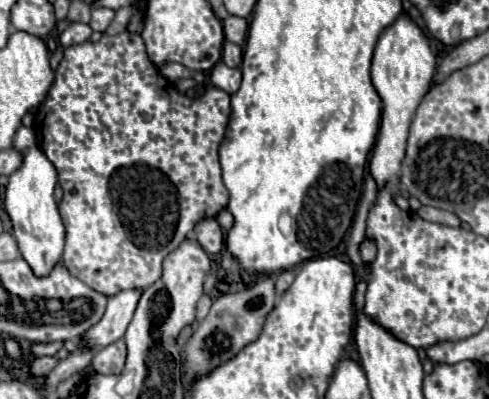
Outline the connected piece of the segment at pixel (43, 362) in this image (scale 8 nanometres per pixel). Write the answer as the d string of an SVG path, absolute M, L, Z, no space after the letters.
M61 349L61 351L59 351L57 355L53 355L53 357L39 357L39 359L35 359L35 361L31 363L31 375L35 375L35 377L47 375L47 373L57 365L57 361L63 359L65 355L67 355L67 351Z

